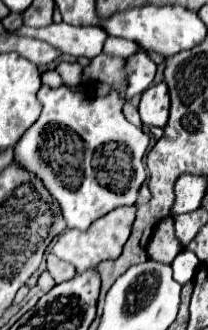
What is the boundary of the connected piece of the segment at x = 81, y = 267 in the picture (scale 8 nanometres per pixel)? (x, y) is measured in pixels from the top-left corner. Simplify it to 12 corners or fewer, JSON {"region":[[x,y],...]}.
{"region":[[136,206],[64,230],[52,252],[76,272],[114,260],[132,232]]}

